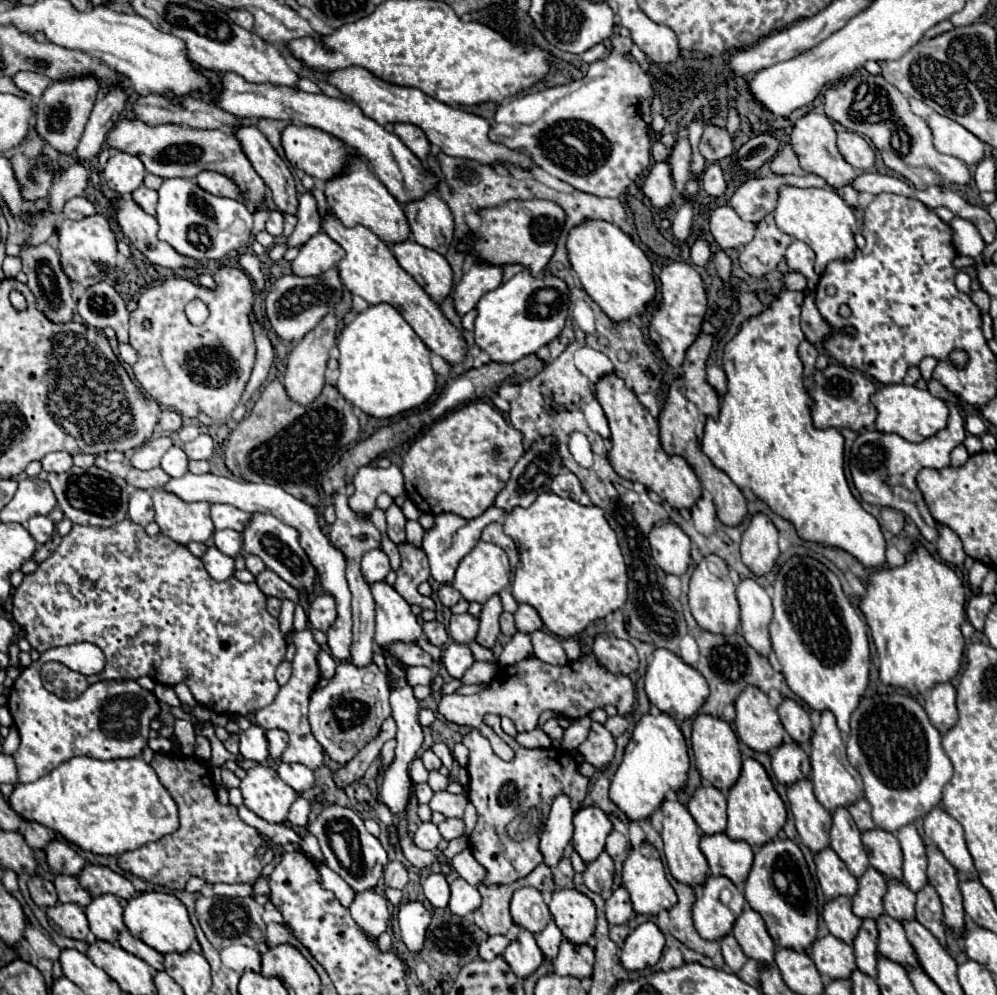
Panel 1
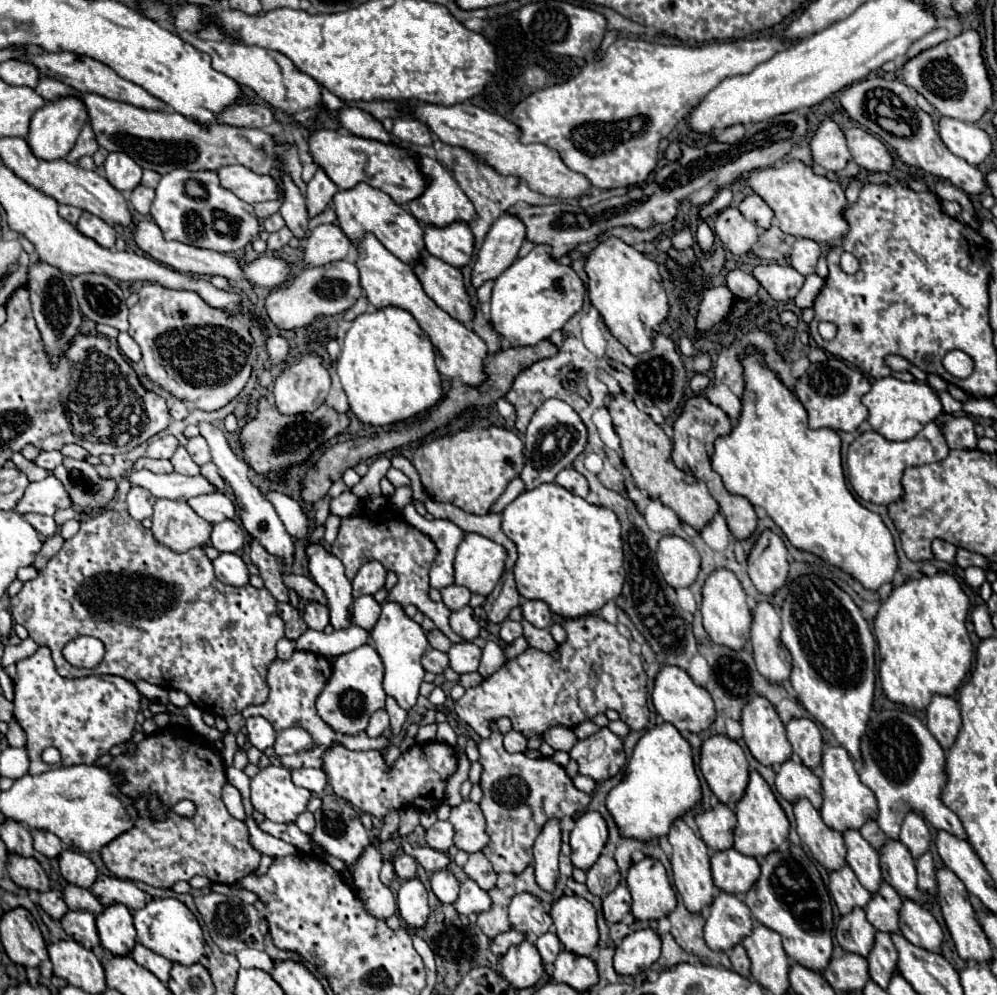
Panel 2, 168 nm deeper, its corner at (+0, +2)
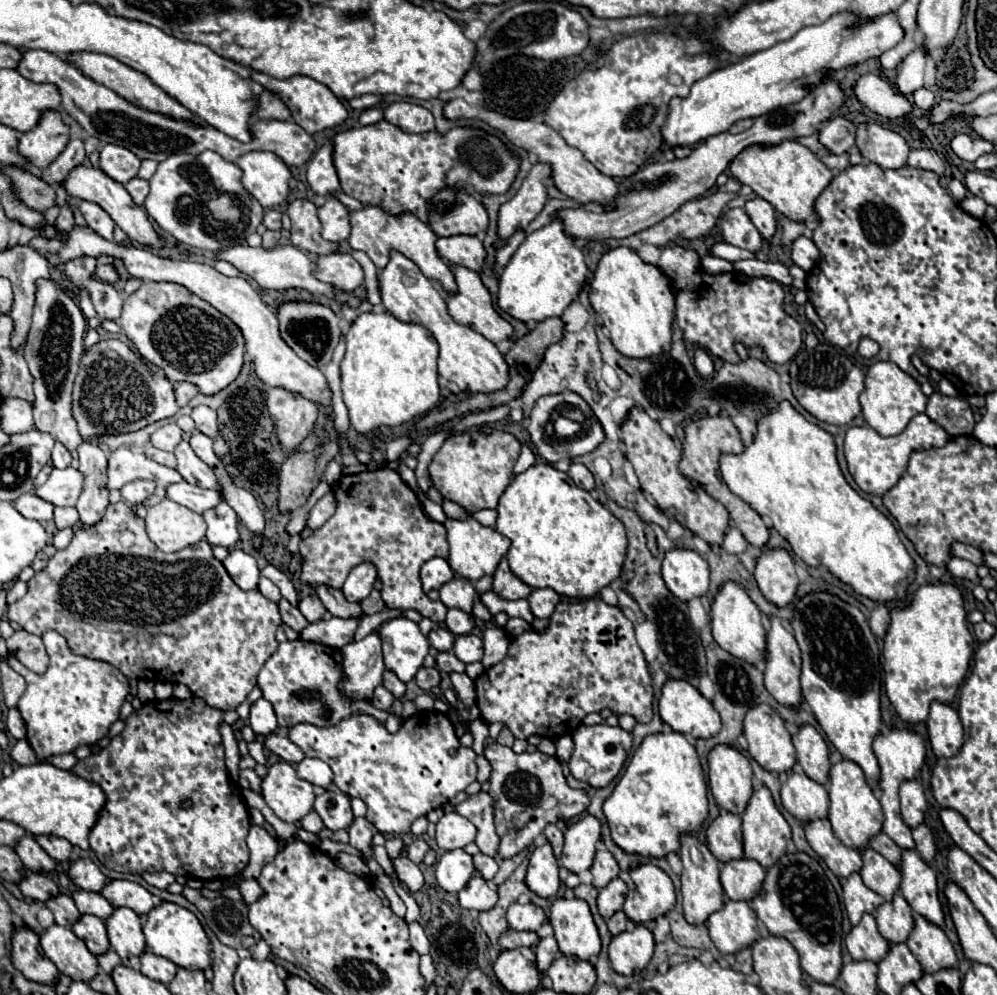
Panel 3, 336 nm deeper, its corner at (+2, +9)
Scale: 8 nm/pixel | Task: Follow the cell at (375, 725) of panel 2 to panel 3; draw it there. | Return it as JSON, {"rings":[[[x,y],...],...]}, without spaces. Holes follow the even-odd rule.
{"rings":[[[378,686],[378,688],[374,690],[372,702],[376,702],[376,708],[380,708],[380,710],[390,710],[392,700],[394,700],[394,696],[392,696],[384,686]]]}

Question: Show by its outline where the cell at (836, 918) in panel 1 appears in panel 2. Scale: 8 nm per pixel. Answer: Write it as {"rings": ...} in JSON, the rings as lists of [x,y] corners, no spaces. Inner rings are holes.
{"rings":[[[854,907],[848,915],[840,917],[834,927],[834,935],[844,951],[866,957],[866,953],[870,953],[870,937],[874,937],[874,927],[866,921],[862,909]]]}

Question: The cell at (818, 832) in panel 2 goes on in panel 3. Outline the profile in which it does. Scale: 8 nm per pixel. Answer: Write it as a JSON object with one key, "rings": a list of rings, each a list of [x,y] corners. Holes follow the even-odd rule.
{"rings":[[[814,820],[804,824],[804,832],[812,850],[826,862],[826,866],[840,878],[846,880],[850,874],[860,872],[862,868],[862,854],[844,846],[832,832],[830,822]]]}

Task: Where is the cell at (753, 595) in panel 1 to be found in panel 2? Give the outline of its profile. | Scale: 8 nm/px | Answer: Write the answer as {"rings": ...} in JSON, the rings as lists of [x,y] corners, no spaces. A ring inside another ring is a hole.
{"rings":[[[758,601],[752,611],[750,645],[758,671],[774,683],[790,677],[792,661],[786,647],[780,643],[780,615],[768,601]]]}

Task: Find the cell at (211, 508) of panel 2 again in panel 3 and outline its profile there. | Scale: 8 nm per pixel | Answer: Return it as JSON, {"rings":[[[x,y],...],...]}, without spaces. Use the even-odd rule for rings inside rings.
{"rings":[[[184,480],[166,486],[166,498],[176,502],[176,504],[182,504],[182,506],[190,508],[192,512],[198,512],[198,514],[216,506],[222,500],[220,494],[216,494],[214,490],[204,490],[204,488],[192,486]]]}

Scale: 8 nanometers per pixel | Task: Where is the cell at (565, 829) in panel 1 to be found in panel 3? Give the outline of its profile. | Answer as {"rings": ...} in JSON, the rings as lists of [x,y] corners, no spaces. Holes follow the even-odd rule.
{"rings":[[[548,842],[544,846],[538,846],[532,852],[528,872],[526,872],[526,886],[540,898],[556,896],[556,892],[560,888],[558,862],[556,862]]]}

